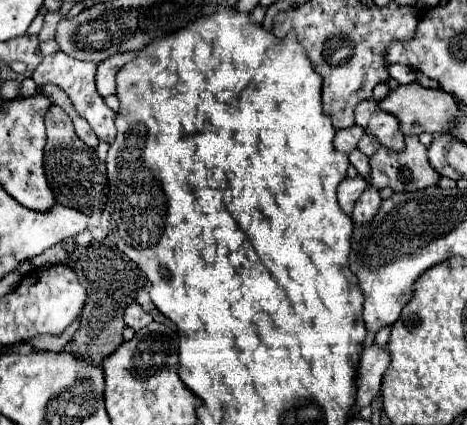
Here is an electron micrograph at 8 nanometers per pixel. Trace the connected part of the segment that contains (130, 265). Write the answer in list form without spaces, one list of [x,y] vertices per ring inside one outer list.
[[[92,242],[88,246],[76,246],[72,254],[68,254],[64,250],[64,244],[56,244],[48,252],[42,252],[40,256],[34,258],[36,266],[60,264],[60,262],[68,264],[76,272],[80,284],[88,292],[88,300],[86,300],[86,306],[84,306],[82,318],[80,318],[80,328],[76,330],[72,340],[64,346],[64,352],[84,354],[92,362],[100,364],[100,360],[104,360],[106,356],[116,352],[118,346],[124,342],[124,338],[122,338],[122,332],[126,328],[124,318],[122,318],[124,308],[130,302],[134,302],[134,296],[138,294],[140,288],[144,288],[144,284],[148,280],[142,274],[142,270],[130,258],[124,258],[116,246],[104,244],[104,242]]]

